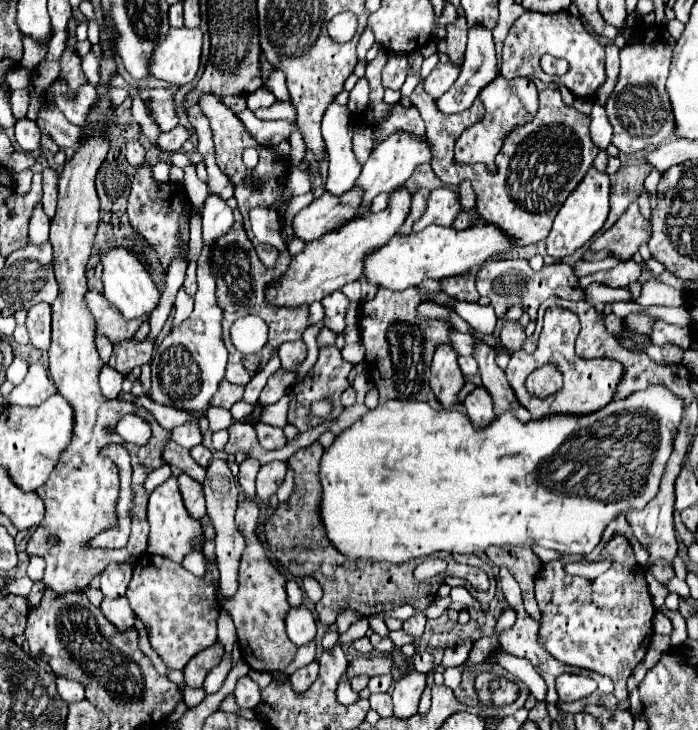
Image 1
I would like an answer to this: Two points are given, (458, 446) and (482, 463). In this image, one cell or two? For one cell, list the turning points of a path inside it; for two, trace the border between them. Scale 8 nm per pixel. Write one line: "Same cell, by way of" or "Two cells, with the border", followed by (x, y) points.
Same cell, by way of (471, 449)

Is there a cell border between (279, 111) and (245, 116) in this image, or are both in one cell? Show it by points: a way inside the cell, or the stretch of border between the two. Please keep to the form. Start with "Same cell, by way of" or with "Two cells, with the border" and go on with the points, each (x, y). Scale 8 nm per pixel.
Two cells, with the border (254, 111), (255, 116), (257, 118), (260, 118), (261, 120), (288, 120), (289, 122), (295, 124)

